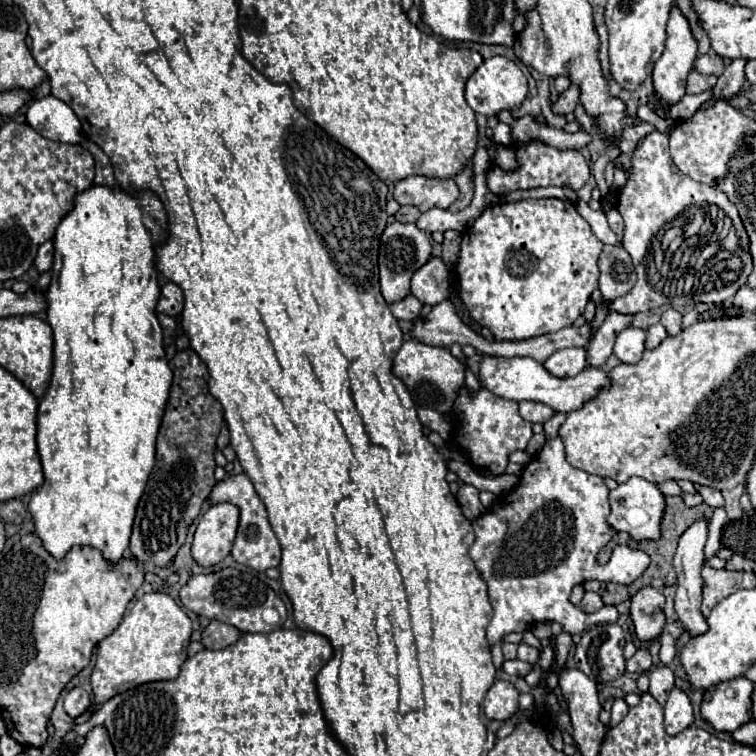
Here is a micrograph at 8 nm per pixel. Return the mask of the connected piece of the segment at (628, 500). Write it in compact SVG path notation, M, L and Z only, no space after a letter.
M631 477L629 481L621 483L617 489L609 493L609 503L611 503L611 515L609 515L609 525L617 531L627 531L635 539L659 539L661 537L661 517L665 509L665 497L657 489L655 483L649 483L641 477Z

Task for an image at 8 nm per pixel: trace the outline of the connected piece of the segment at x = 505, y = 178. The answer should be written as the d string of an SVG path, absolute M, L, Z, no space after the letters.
M531 141L527 145L515 145L517 149L517 161L519 161L519 169L515 171L501 171L497 165L491 165L489 171L487 171L487 187L503 197L505 193L509 191L515 191L515 189L531 189L531 187L549 187L549 185L555 185L555 187L571 187L573 191L581 189L591 173L589 173L589 165L587 161L583 159L583 155L579 151L559 151L551 145L545 145L541 141Z

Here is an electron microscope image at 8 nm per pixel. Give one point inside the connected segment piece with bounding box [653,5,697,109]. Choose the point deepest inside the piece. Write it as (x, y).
(670, 73)

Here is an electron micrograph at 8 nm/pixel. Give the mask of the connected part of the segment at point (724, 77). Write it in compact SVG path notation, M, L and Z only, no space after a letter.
M733 59L725 71L719 75L715 87L713 87L713 99L723 99L727 101L729 97L733 97L745 83L745 75L743 75L743 67L745 67L745 59Z

